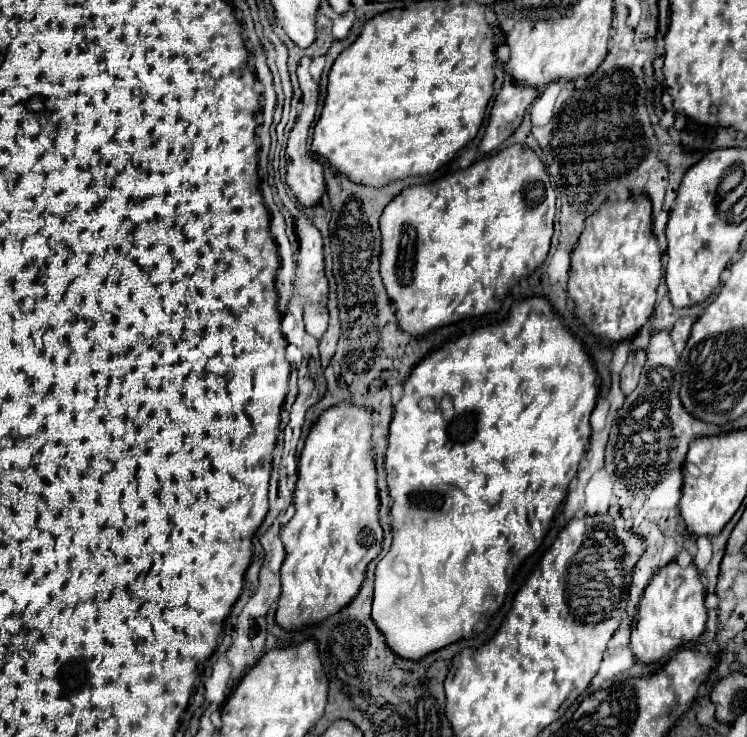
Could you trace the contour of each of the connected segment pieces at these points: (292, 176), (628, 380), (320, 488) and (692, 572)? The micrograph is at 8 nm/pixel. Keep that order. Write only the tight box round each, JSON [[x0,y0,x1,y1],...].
[[286,58,326,208],[620,350,646,396],[274,404,382,630],[630,562,706,664]]

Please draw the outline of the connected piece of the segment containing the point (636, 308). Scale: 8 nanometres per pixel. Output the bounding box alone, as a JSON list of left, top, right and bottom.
[568,196,664,344]

